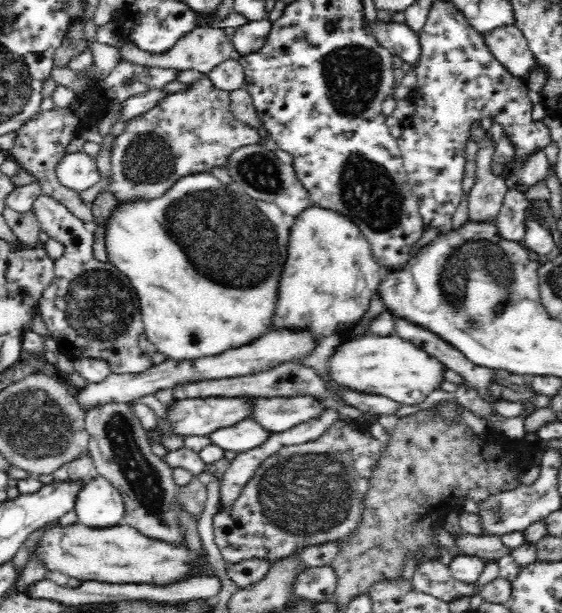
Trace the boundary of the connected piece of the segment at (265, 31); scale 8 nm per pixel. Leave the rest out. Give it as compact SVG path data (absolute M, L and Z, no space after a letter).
M263 18L237 27L235 35L231 38L235 51L242 57L260 50L267 43L271 25L267 18Z

